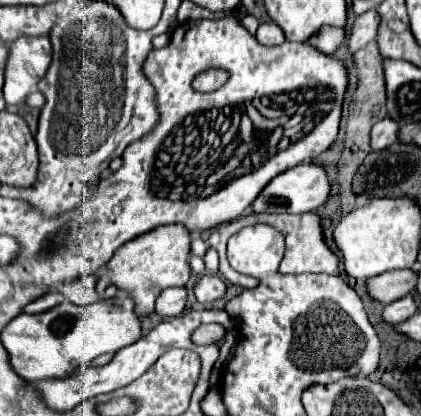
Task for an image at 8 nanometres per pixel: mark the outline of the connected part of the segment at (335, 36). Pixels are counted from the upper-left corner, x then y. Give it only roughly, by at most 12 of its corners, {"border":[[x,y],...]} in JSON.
{"border":[[321,26],[307,44],[333,54],[345,38],[343,28]]}

